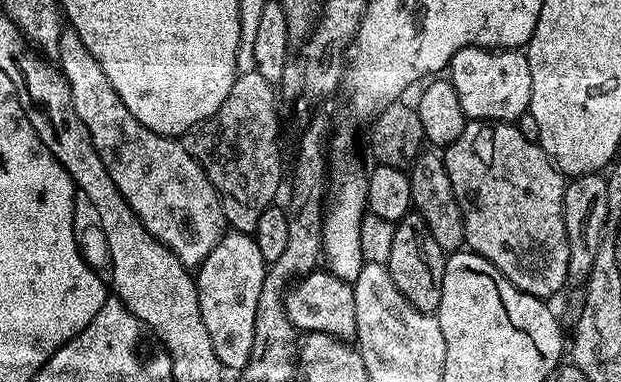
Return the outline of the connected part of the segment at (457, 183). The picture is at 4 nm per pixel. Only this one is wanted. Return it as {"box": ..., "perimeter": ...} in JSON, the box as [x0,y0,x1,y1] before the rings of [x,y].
{"box":[443,121,569,299],"perimeter":[[[466,121],[459,140],[448,146],[443,157],[463,218],[465,246],[495,264],[515,288],[536,298],[552,299],[552,294],[559,293],[561,284],[566,283],[569,266],[563,204],[566,179],[561,171],[538,143],[527,140],[516,125],[507,122]]]}

